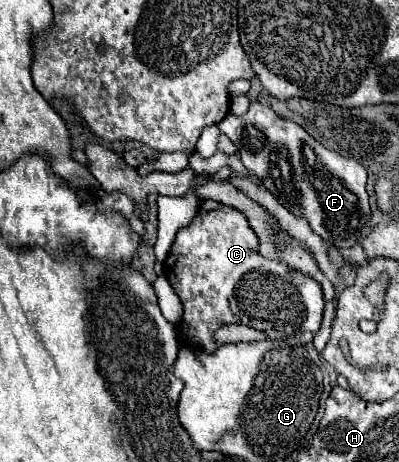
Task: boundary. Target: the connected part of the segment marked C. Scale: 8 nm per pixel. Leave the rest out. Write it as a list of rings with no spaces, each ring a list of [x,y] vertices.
[[[211,199],[201,201],[199,213],[193,219],[193,223],[177,231],[171,251],[163,261],[163,273],[183,303],[185,313],[179,327],[187,345],[199,347],[203,351],[215,351],[217,343],[213,341],[213,333],[223,323],[255,325],[255,329],[261,329],[261,331],[277,329],[289,335],[301,333],[301,331],[311,331],[311,333],[319,331],[321,317],[323,317],[321,285],[309,275],[303,275],[301,271],[291,269],[287,263],[279,259],[263,257],[257,249],[259,249],[259,239],[251,229],[247,217],[233,207],[227,207]]]

